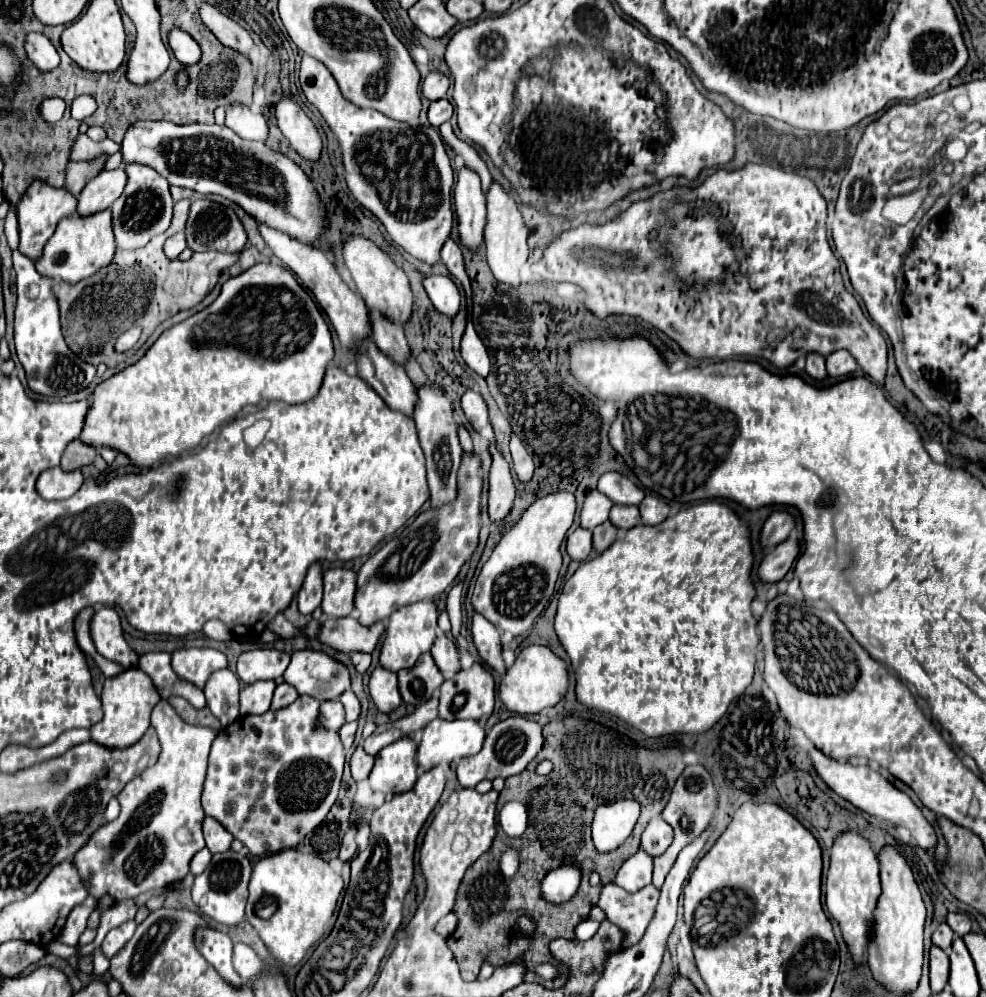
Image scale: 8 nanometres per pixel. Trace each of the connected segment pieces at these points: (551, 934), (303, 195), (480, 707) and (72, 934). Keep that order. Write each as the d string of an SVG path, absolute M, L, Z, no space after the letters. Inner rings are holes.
M580 717L552 721L544 725L542 735L542 751L522 773L506 779L506 785L500 791L498 799L498 809L508 801L524 803L528 809L528 829L520 837L508 837L502 829L498 829L492 849L488 849L484 857L468 867L468 873L458 887L456 903L452 907L458 923L448 939L448 947L452 949L460 965L460 975L464 981L474 981L484 961L494 967L518 963L526 967L524 981L538 981L532 969L538 963L550 961L548 941L558 937L576 939L574 927L586 921L588 911L598 903L600 895L600 887L592 887L590 883L586 883L586 879L582 879L582 885L572 901L558 907L548 905L546 901L540 901L540 881L544 873L562 863L580 863L586 873L596 871L602 885L612 883L620 865L640 849L640 835L644 827L652 817L662 813L676 777L680 777L686 767L682 751L676 747L650 751L636 745L624 733ZM544 757L554 763L554 769L548 775L540 777L534 773L534 767ZM614 795L636 797L642 805L642 813L628 841L624 841L624 845L620 845L618 849L600 855L592 845L588 829L596 805L612 801ZM508 849L518 851L520 865L516 875L506 879L500 871L500 857ZM522 915L528 915L536 923L536 929L530 937L524 937L518 929L518 917Z
M138 121L128 129L120 151L124 153L122 167L130 161L144 161L144 165L152 165L162 177L166 177L170 185L194 189L202 195L218 193L244 207L244 211L250 213L254 219L264 221L266 225L272 225L276 229L284 229L286 233L292 233L298 241L314 243L326 229L326 217L308 175L286 155L272 151L262 141L246 141L224 125L176 125L168 121Z
M474 663L468 669L460 669L452 679L444 681L440 687L440 717L444 719L482 719L490 717L494 709L494 677L492 673L482 665Z
M88 897L84 903L80 903L78 907L72 909L72 913L68 915L68 921L64 925L64 933L60 935L64 945L78 945L78 937L86 929L88 917L96 909L96 905L98 905L98 901L94 897Z

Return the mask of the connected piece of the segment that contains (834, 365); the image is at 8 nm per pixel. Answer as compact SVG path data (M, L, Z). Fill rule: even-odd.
M836 351L826 357L826 371L830 377L846 377L856 371L856 361L846 351Z

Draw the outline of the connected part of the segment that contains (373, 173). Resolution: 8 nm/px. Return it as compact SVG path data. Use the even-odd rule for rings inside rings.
M302 55L300 87L340 141L346 183L352 195L384 223L392 241L404 251L428 265L438 263L440 249L454 225L450 203L452 167L438 129L410 127L388 119L376 109L352 105L342 97L326 65L310 55Z

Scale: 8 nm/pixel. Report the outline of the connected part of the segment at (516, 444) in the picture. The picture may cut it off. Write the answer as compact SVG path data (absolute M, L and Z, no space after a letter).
M512 435L510 453L512 453L512 469L518 477L518 481L528 483L534 473L534 463L532 463L532 455L526 451L526 447L522 445L522 441L516 435Z

